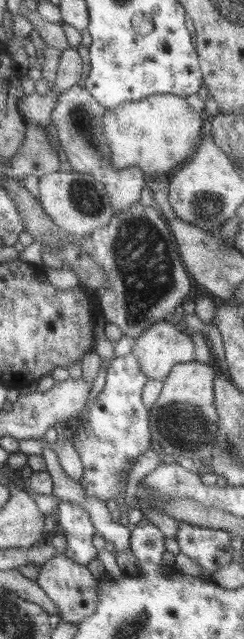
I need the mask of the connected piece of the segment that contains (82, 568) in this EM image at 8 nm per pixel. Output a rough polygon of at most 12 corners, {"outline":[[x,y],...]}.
{"outline":[[66,553],[35,580],[69,623],[96,613],[100,580]]}

